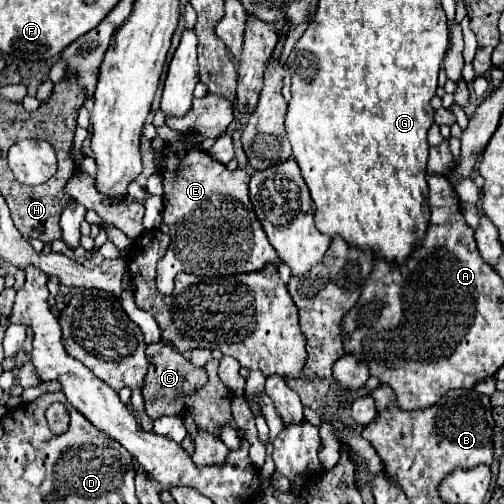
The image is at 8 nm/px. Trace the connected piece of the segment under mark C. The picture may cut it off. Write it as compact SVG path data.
M165 342L149 344L147 346L147 360L149 360L149 372L145 376L145 386L141 390L147 416L151 420L157 420L161 416L181 416L185 410L183 396L189 394L191 390L205 386L205 382L207 382L205 368L193 366L189 360L185 360L177 350L173 350Z

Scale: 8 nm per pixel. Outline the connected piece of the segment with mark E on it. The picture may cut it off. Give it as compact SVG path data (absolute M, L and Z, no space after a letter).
M207 94L205 98L195 98L191 110L181 118L167 118L165 124L179 132L181 138L165 144L163 156L155 156L155 164L159 174L163 176L163 222L169 226L171 244L165 258L157 264L157 288L163 294L173 292L173 278L177 272L189 272L197 276L229 276L237 272L253 272L261 270L265 264L277 264L279 256L269 244L261 222L253 212L253 204L249 200L249 174L245 170L227 170L225 164L213 160L203 148L201 142L206 138L219 137L225 128L233 122L233 104L217 94Z

